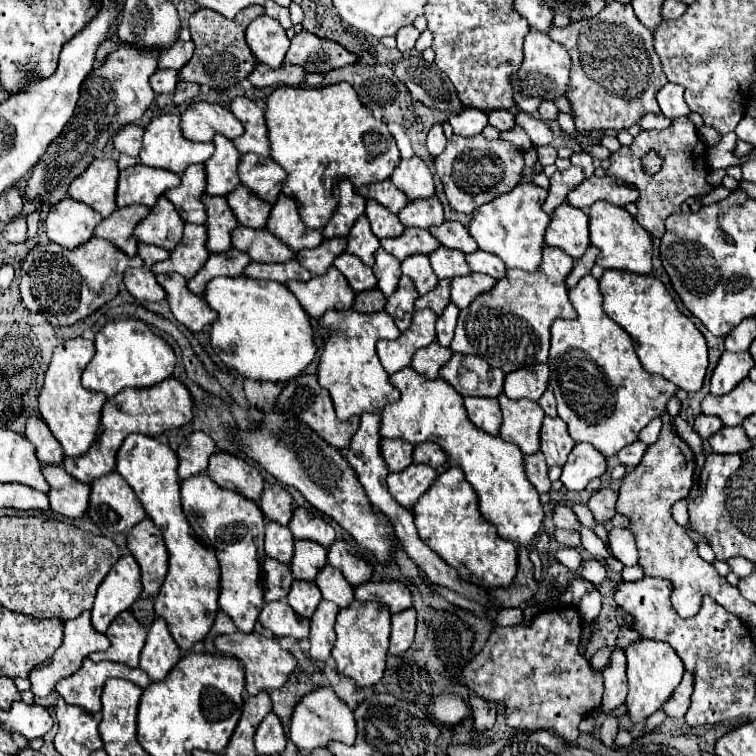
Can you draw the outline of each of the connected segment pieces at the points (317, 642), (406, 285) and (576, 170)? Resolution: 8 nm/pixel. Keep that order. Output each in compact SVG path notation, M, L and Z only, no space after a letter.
M321 600L321 604L317 606L317 610L311 618L311 636L309 636L311 650L309 650L309 654L319 662L325 662L331 656L331 650L335 646L333 624L335 624L337 612L339 612L339 608L333 602Z
M401 276L399 280L399 292L395 292L393 296L387 298L387 306L385 312L395 320L397 328L401 332L405 332L411 326L411 318L415 312L415 300L419 298L415 284L409 276Z
M571 166L571 168L563 170L563 172L555 172L551 176L551 188L549 188L549 196L547 196L545 204L543 204L543 210L547 214L553 214L553 210L559 204L565 202L567 194L583 182L583 178L585 178L585 174L583 174L583 170L579 166Z

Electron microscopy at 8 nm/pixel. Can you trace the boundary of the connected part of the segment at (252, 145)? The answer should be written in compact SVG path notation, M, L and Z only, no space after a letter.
M239 96L231 102L231 112L245 126L245 134L233 140L239 152L241 154L253 152L259 156L269 156L271 146L267 138L267 124L265 124L265 114L259 108L259 104L245 96Z

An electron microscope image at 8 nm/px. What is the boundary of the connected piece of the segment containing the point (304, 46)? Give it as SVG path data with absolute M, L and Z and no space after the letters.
M299 32L291 40L291 48L285 54L285 62L301 66L305 72L311 74L325 74L335 68L355 64L357 54L345 50L333 40L325 40L309 32Z

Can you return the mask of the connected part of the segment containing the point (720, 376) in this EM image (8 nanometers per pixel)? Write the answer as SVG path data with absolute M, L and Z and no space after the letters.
M723 352L723 356L713 372L713 378L711 378L709 394L723 396L723 394L731 392L743 378L747 378L751 368L753 368L753 362L751 362L749 352L737 352L737 354Z

